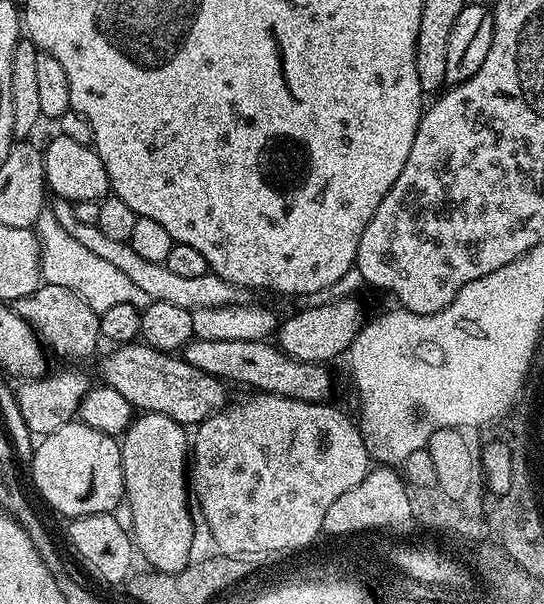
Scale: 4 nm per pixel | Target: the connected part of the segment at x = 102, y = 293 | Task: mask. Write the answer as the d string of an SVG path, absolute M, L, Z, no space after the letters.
M46 211L41 214L35 232L37 240L41 242L41 279L44 284L67 287L75 291L75 295L84 299L99 315L107 311L107 307L142 300L135 283L131 283L131 279L127 279L127 275L119 271L119 267L107 263L107 259L99 259L99 255L87 251L87 247L82 247L77 240L71 239L71 235L67 235L67 231L63 231L63 227L55 223L53 213Z

